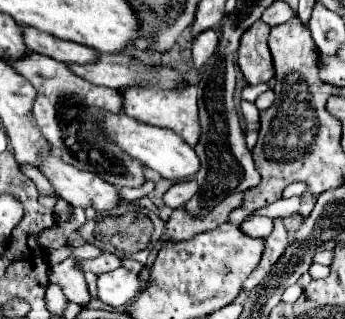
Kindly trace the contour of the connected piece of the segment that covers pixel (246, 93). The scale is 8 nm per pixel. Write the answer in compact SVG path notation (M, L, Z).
M258 84L258 86L248 86L248 88L244 88L242 90L242 98L244 100L248 100L248 102L254 102L262 92L266 92L266 90L270 90L270 86L268 84Z

